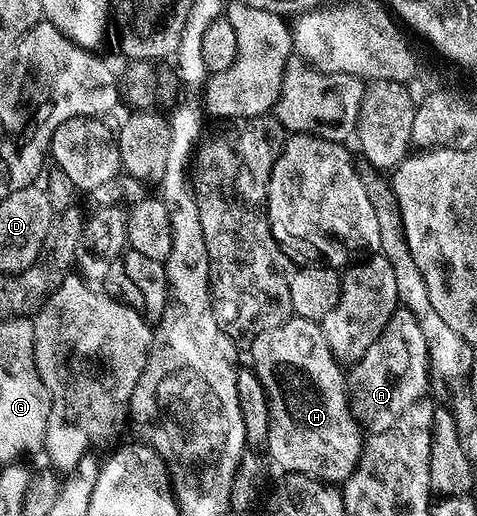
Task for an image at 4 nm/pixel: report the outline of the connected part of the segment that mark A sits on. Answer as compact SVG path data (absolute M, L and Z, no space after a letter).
M398 308L387 320L383 332L379 332L379 340L363 352L359 361L352 363L347 374L347 389L349 391L349 411L353 414L358 426L366 431L382 434L387 428L399 420L399 416L412 402L418 401L421 394L430 389L429 384L429 353L426 352L426 344L423 340L423 332L415 320L413 314L404 308Z

